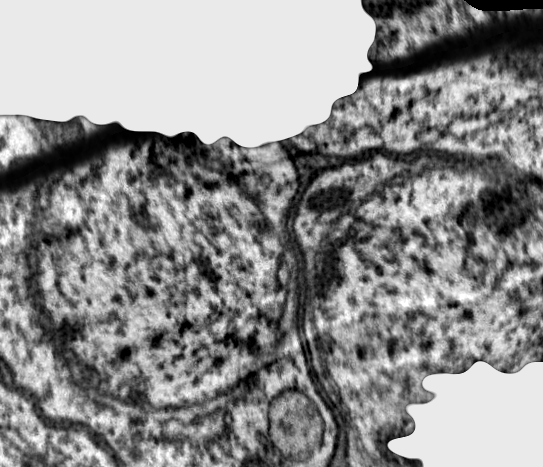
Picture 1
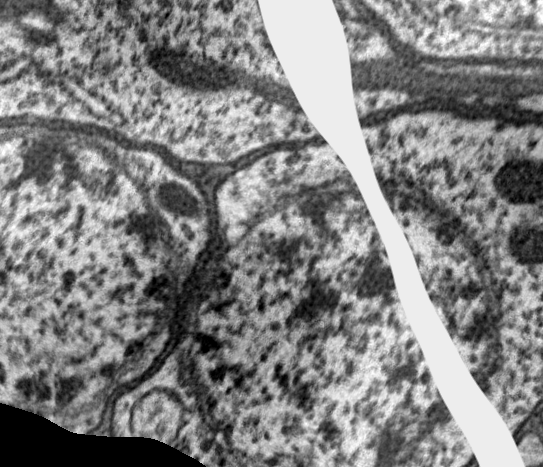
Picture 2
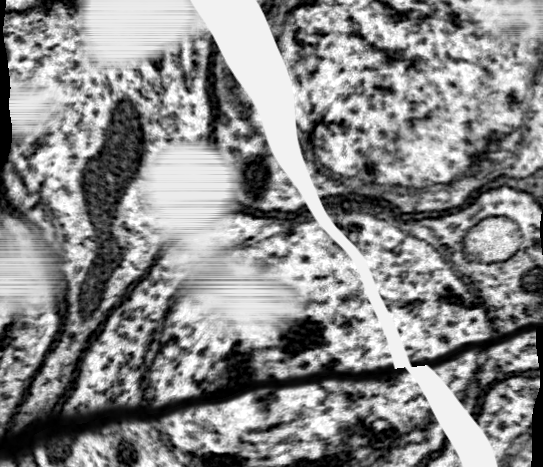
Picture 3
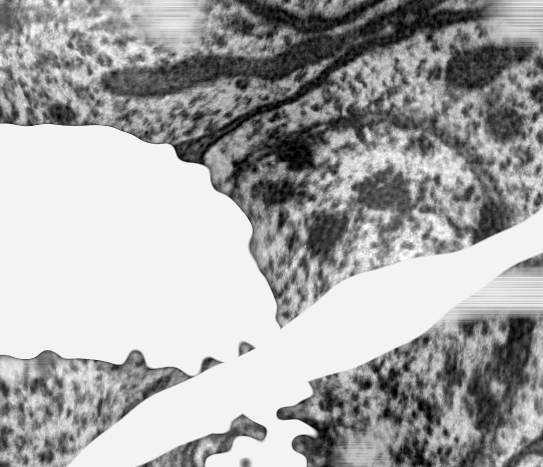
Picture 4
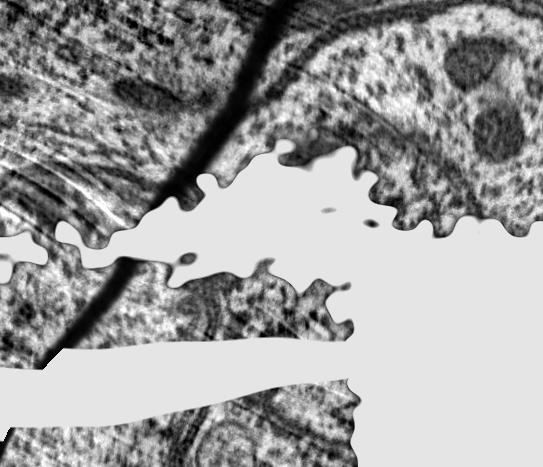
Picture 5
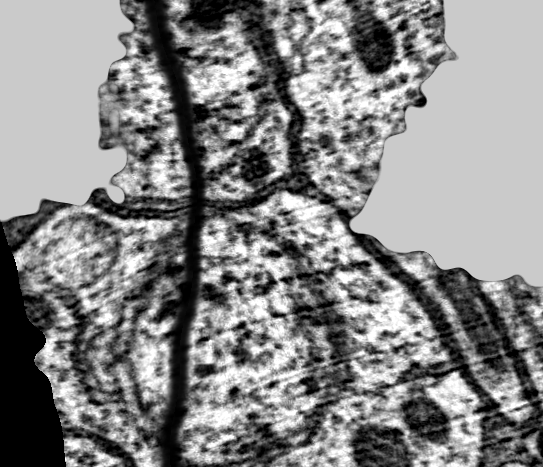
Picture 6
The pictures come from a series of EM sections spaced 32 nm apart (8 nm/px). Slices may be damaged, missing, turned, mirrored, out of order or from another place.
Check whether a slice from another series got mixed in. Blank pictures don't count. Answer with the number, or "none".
none

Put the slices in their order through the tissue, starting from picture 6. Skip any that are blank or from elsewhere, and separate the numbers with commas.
6, 1, 5, 2, 4, 3

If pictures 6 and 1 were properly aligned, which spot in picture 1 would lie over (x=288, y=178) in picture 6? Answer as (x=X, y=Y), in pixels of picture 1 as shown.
(x=307, y=170)

